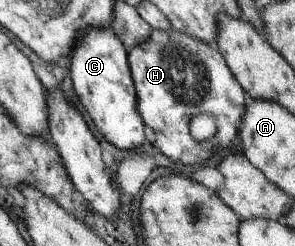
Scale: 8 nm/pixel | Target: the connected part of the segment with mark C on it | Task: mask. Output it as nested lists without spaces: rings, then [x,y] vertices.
[[[85,28],[74,39],[67,55],[70,79],[75,94],[89,114],[93,125],[103,139],[117,149],[129,151],[142,145],[143,125],[137,111],[134,85],[127,63],[126,49],[113,30],[106,28]]]

